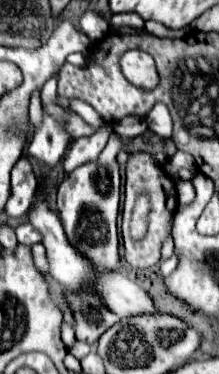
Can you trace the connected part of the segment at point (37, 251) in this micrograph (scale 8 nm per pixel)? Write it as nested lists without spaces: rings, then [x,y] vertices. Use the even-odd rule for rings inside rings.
[[[32,245],[30,251],[32,251],[32,257],[34,257],[34,265],[36,265],[42,273],[46,273],[46,271],[48,271],[48,263],[46,263],[44,247],[42,247],[42,245]]]

